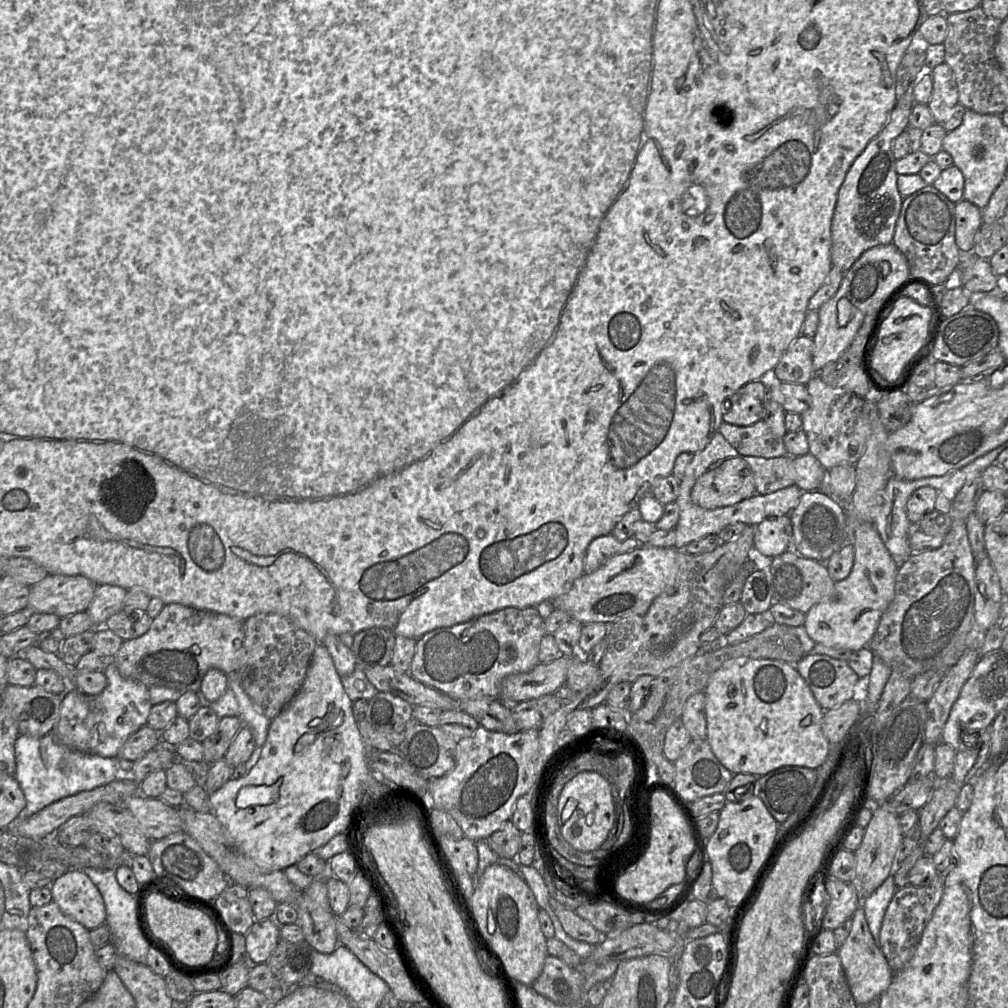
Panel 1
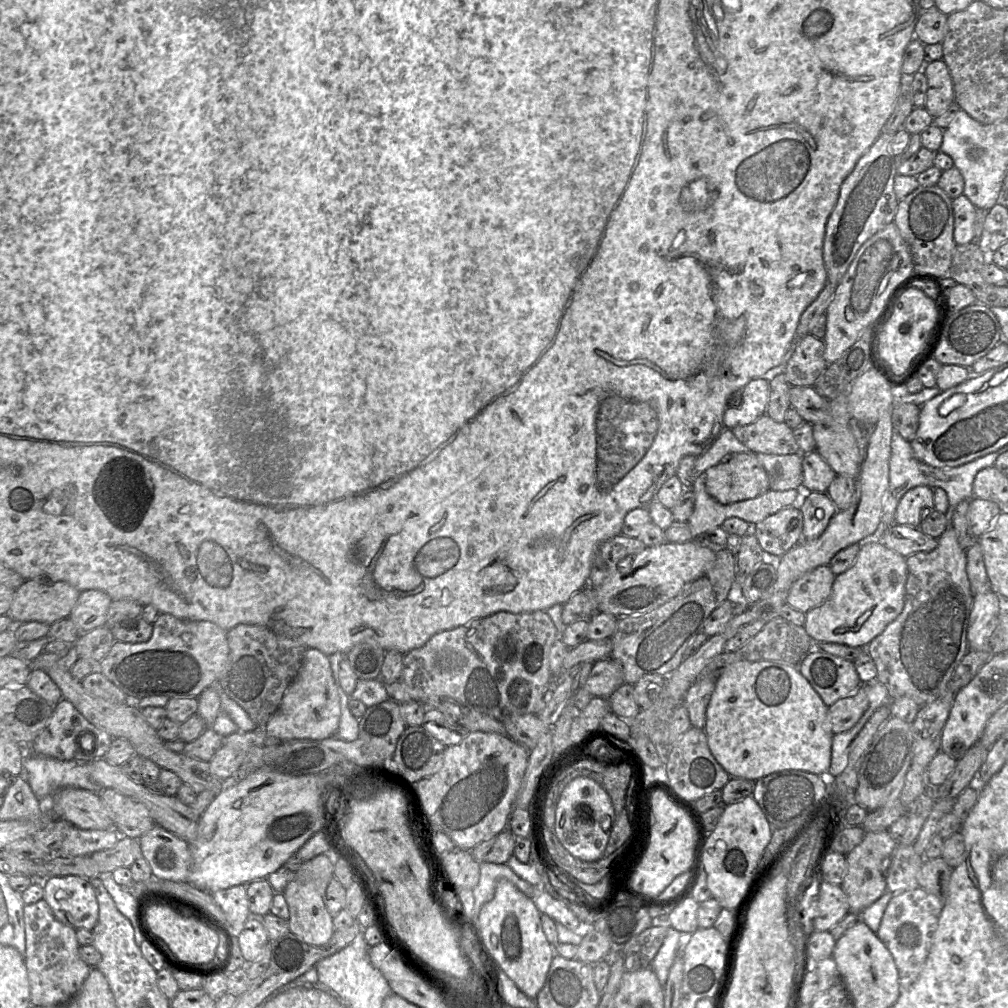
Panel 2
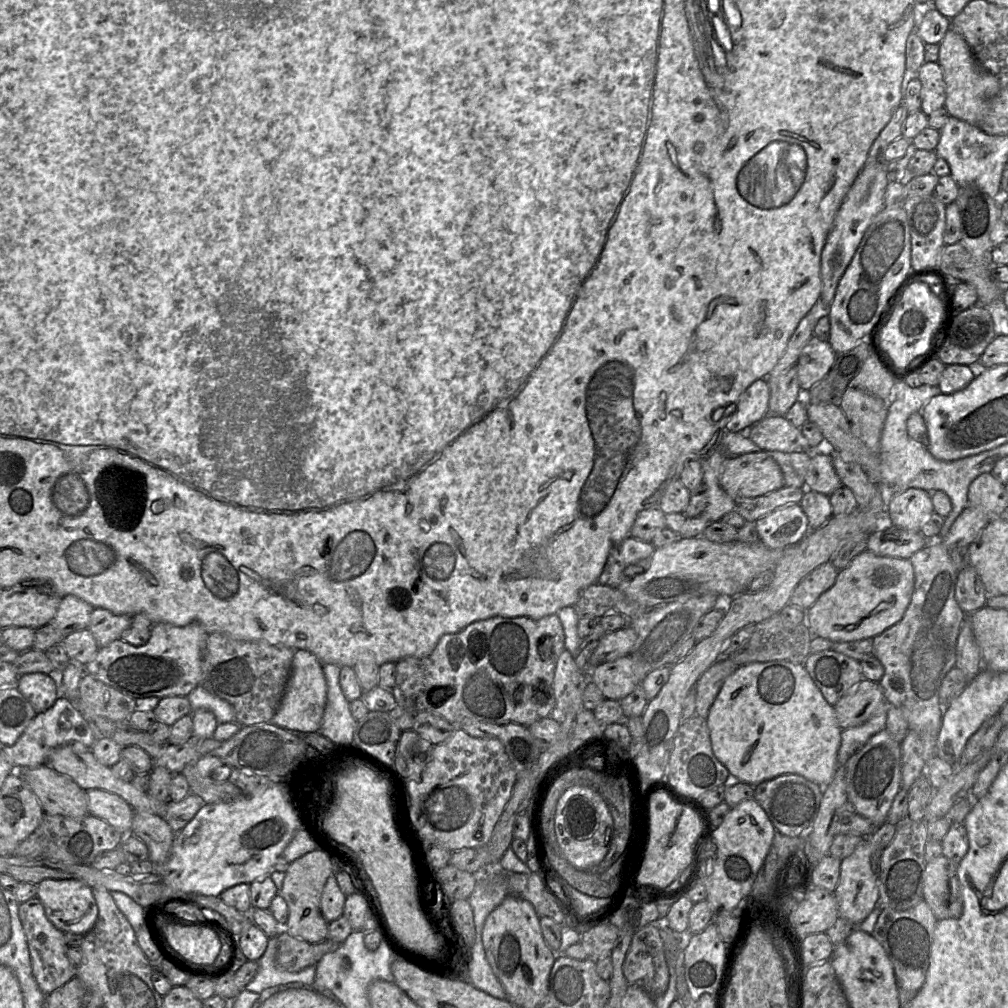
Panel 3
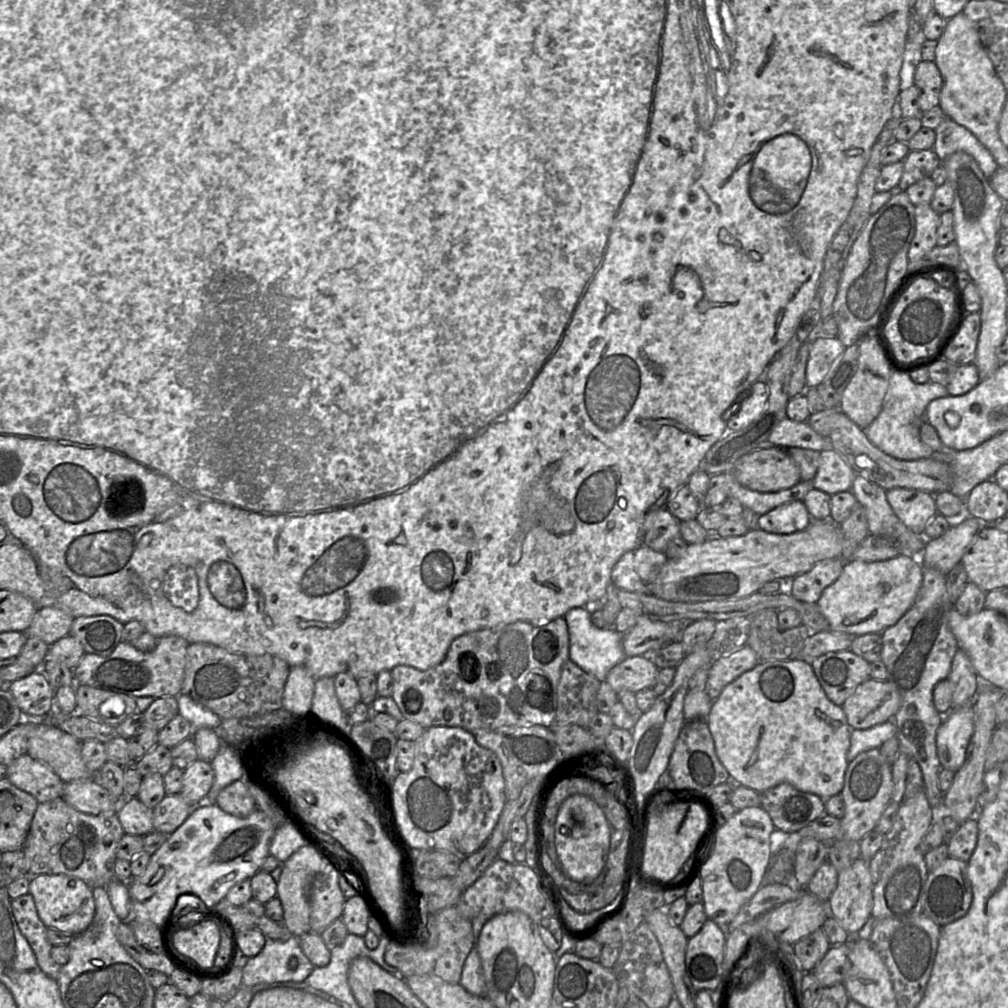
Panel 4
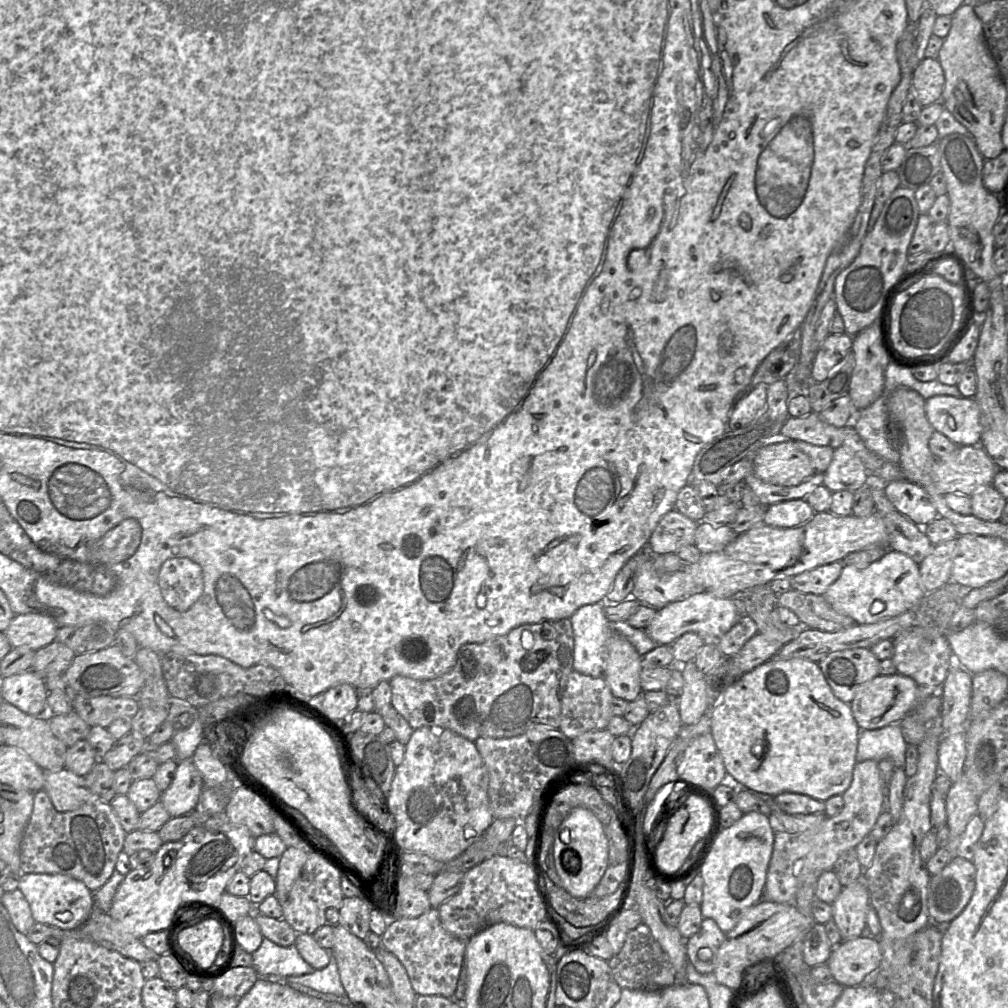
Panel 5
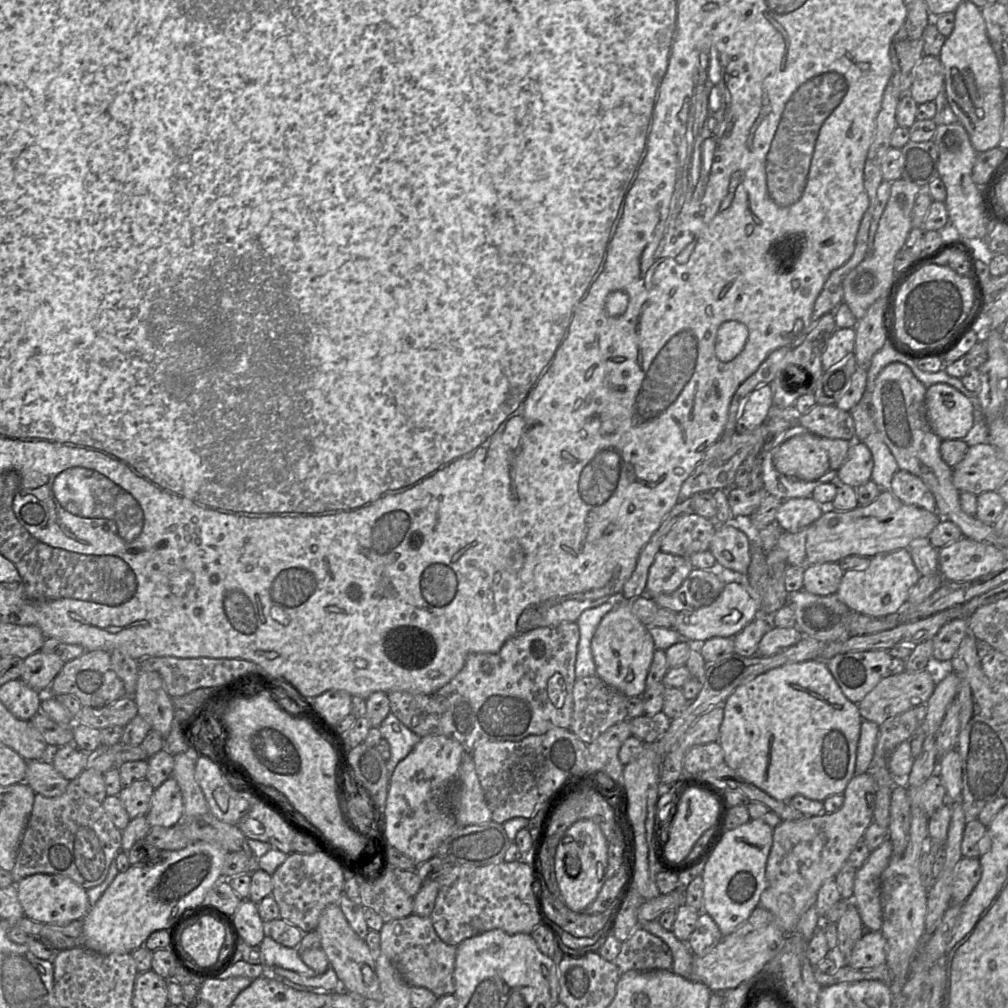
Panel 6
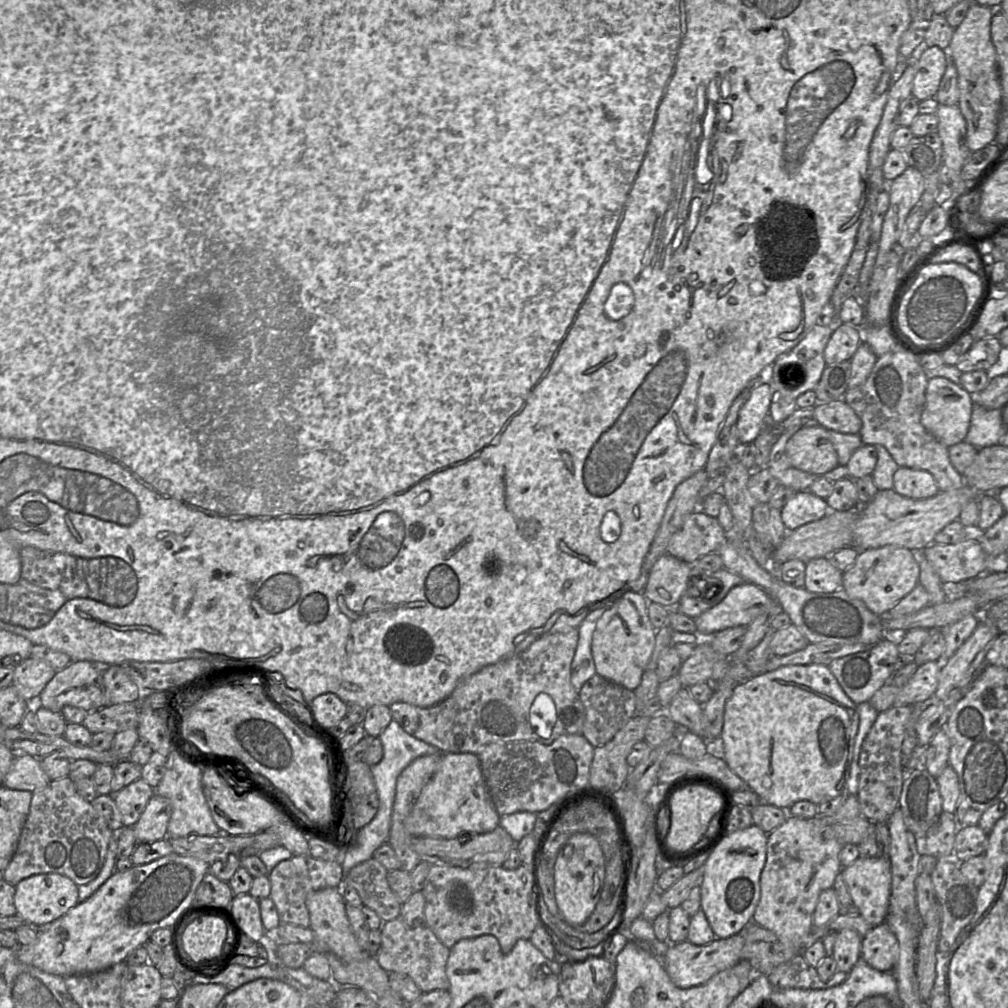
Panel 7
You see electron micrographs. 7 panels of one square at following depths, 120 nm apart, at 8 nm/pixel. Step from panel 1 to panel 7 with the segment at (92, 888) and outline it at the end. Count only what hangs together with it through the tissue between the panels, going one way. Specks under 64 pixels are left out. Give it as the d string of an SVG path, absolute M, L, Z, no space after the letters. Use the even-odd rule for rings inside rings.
M42 873L21 880L15 886L14 905L17 914L30 925L39 927L66 914L78 902L78 886L68 877L57 873Z

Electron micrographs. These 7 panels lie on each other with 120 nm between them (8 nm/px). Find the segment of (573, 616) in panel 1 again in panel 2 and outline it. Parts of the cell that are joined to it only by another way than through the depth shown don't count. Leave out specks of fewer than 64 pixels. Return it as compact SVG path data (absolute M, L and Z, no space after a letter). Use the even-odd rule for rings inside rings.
M694 540L645 547L617 563L615 571L594 588L598 597L598 612L615 617L650 612L677 596L685 585L706 574L714 566L715 560L716 552L700 546ZM627 563L631 564L632 569L629 574L623 574L629 568L625 566Z

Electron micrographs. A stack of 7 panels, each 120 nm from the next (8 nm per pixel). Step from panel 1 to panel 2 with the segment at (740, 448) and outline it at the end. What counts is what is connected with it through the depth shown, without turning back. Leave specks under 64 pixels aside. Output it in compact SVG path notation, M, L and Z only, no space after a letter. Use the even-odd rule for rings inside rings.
M764 414L754 423L731 429L736 438L753 453L789 455L800 454L793 430Z

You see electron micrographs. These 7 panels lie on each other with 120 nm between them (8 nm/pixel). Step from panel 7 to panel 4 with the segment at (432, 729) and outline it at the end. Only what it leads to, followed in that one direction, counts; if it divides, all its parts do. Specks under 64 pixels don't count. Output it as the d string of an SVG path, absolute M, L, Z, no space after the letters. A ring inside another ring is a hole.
M557 617L534 626L525 621L471 631L456 637L444 660L426 670L408 665L391 669L391 697L404 719L422 727L460 727L469 732L500 727L542 725L551 727L556 719L557 687L564 663L569 660L569 633L565 618Z

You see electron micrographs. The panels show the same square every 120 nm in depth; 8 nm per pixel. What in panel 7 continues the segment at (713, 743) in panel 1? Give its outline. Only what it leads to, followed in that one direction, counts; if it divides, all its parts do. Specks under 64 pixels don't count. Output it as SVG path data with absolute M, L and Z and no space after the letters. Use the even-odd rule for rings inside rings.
M789 665L774 671L757 674L738 684L728 699L724 710L724 723L719 737L719 753L728 766L754 791L761 802L788 810L794 803L802 800L820 804L839 795L846 795L846 782L849 777L850 764L855 737L858 731L859 714L857 705L846 695L835 676L826 665Z

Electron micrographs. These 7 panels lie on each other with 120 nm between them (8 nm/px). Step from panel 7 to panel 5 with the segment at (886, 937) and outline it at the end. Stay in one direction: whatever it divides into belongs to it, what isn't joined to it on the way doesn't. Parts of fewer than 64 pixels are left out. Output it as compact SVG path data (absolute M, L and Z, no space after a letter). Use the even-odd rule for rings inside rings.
M857 937L843 940L839 945L833 947L827 965L836 982L844 987L858 986L862 984L868 975L874 975L880 968L882 951L878 937Z

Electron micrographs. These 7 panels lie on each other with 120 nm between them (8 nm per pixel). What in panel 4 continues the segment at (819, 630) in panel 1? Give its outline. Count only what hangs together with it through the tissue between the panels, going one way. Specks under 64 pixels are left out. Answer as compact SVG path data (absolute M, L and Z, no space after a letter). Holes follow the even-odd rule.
M903 554L883 561L845 561L839 578L824 589L817 605L827 619L829 631L853 636L882 633L895 625L913 605L922 586L923 566L919 558Z

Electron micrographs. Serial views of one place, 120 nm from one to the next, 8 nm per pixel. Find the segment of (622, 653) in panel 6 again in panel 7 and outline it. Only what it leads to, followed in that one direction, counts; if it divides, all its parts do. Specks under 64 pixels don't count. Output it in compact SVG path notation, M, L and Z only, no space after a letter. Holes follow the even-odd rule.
M625 591L598 619L592 637L596 674L632 691L640 685L655 647L656 630L647 614L648 603L642 592Z

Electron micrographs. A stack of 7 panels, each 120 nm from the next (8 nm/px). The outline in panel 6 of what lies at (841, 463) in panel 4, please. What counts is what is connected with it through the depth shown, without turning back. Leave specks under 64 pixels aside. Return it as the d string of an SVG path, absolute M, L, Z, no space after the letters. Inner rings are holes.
M862 441L851 442L847 456L837 470L836 482L857 488L871 479L873 458L869 448Z

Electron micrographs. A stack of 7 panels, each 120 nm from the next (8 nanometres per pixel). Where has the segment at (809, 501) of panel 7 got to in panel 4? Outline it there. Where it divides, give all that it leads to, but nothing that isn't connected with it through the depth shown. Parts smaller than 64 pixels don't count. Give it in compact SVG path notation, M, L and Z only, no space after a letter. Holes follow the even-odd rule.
M792 501L780 505L758 518L759 529L781 535L805 530L812 518L803 501Z

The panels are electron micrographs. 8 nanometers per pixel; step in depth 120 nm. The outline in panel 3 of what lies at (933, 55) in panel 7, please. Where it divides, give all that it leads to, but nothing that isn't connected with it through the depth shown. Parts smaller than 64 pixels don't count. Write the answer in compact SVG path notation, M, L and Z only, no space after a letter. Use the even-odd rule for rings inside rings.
M925 62L918 70L918 78L922 83L922 106L927 116L943 108L946 101L946 84L943 71L938 62Z

